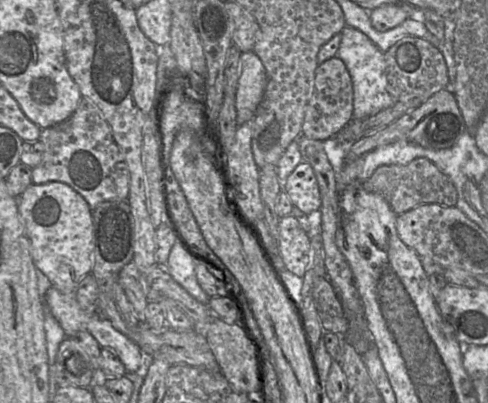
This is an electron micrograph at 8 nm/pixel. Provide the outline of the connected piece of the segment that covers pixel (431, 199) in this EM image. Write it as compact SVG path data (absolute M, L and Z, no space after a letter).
M417 158L405 165L379 166L362 182L362 186L367 191L381 195L397 215L426 204L455 207L458 198L449 177L426 158Z

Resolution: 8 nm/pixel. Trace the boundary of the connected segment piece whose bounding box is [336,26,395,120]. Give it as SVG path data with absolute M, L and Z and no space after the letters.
M346 26L341 31L336 56L341 59L351 76L353 85L353 120L362 120L391 107L395 100L387 91L386 62L382 52L364 33Z

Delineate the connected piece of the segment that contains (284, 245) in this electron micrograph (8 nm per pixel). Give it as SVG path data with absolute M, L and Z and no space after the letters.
M293 216L279 219L279 252L286 268L303 277L309 263L310 238Z

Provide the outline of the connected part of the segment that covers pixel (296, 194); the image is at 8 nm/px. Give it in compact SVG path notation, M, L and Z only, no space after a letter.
M300 162L282 185L294 207L306 215L319 210L321 206L320 191L314 171L310 164Z

